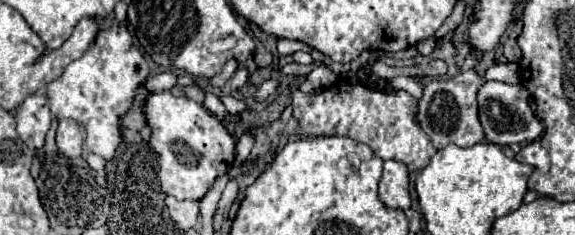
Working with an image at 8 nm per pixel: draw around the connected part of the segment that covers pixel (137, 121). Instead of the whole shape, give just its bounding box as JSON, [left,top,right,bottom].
[120,86,148,132]

